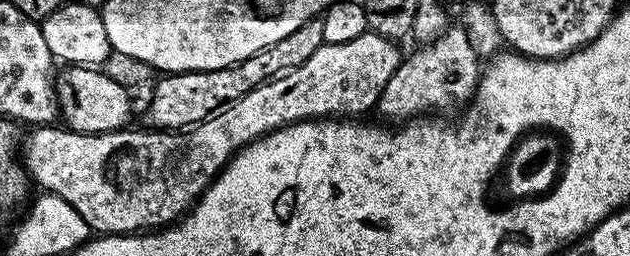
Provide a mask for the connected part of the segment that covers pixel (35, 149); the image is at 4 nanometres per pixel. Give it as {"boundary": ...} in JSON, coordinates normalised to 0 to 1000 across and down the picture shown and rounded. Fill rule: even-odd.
{"boundary":[[[587,121],[570,133],[570,148],[557,148],[557,164],[510,172],[506,195],[500,195],[500,211],[494,211],[494,227],[487,227],[487,242],[481,242],[481,258],[465,266],[449,297],[440,297],[421,328],[413,328],[405,352],[386,367],[386,383],[379,383],[371,406],[363,406],[359,422],[352,422],[351,434],[343,438],[340,453],[330,453],[327,469],[317,469],[314,484],[305,488],[292,508],[229,508],[230,516],[194,508],[189,516],[132,523],[130,516],[111,516],[102,492],[59,492],[48,512],[52,520],[41,547],[38,535],[37,547],[37,637],[40,668],[46,676],[48,707],[57,730],[59,719],[65,730],[63,746],[67,754],[100,773],[100,789],[106,789],[106,805],[113,805],[119,820],[119,836],[125,836],[125,852],[132,852],[132,867],[138,867],[138,883],[149,910],[195,922],[200,914],[222,914],[238,898],[254,898],[286,859],[295,828],[302,824],[306,801],[311,797],[313,777],[319,770],[321,750],[332,730],[332,715],[341,699],[373,598],[389,563],[406,547],[408,535],[422,531],[425,516],[433,516],[438,500],[449,496],[451,484],[468,484],[475,469],[560,461],[568,445],[579,445],[573,438],[583,434],[584,422],[590,426],[597,410],[598,387],[608,367],[608,336],[614,336],[614,320],[621,320],[621,289],[627,289],[627,273],[637,250],[640,203],[635,203],[630,188],[635,184],[625,160],[608,148],[602,133]]]}

